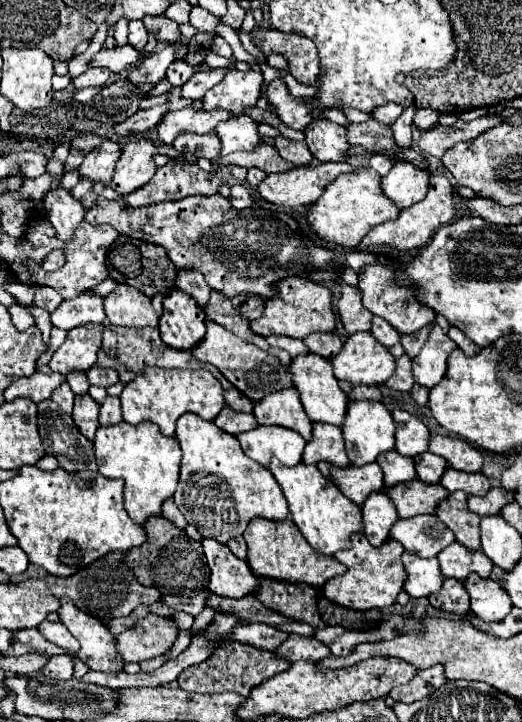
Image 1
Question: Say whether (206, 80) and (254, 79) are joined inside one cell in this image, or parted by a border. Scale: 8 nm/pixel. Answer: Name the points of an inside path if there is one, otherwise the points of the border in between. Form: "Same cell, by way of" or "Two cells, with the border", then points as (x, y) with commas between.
Two cells, with the border (203, 99), (208, 90), (211, 90), (224, 79), (229, 68)

